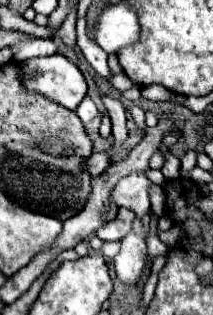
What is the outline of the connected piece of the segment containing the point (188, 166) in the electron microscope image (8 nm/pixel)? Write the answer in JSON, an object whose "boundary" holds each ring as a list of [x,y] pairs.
{"boundary":[[[189,150],[183,158],[181,158],[181,176],[183,178],[189,178],[189,172],[195,168],[195,156],[197,156],[197,152],[195,150]]]}

